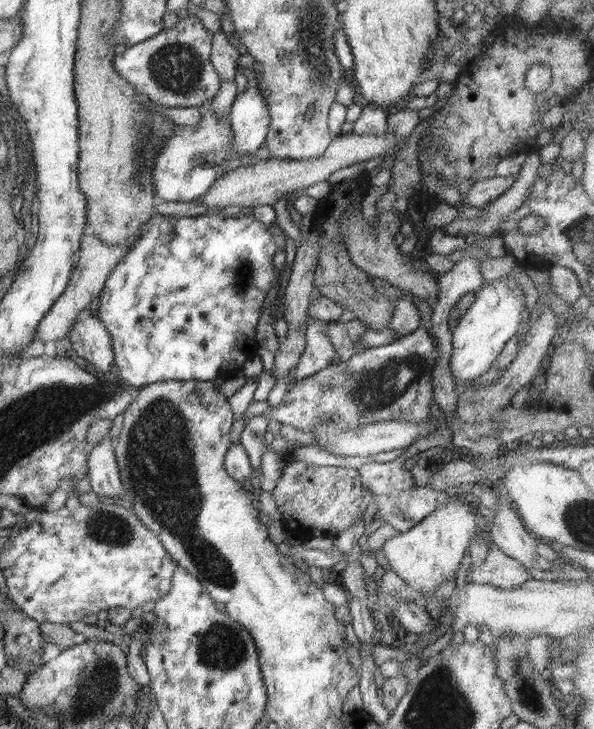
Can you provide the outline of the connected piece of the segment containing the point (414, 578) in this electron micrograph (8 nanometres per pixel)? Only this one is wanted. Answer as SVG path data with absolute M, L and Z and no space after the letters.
M453 497L421 520L420 524L386 540L381 547L391 569L407 582L408 586L424 594L424 598L434 593L443 582L456 578L456 571L466 556L469 540L477 535L481 528L477 522L479 513L472 513L473 504L465 504Z

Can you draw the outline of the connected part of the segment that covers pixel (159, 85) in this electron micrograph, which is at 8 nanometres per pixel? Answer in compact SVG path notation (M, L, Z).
M196 15L179 18L172 29L144 42L122 47L114 55L114 70L127 80L136 92L156 105L174 108L202 108L220 90L221 78L211 61L213 33L208 31Z

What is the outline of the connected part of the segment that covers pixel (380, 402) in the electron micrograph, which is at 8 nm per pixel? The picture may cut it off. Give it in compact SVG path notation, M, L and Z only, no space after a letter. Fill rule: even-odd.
M416 330L413 334L408 334L408 336L400 337L396 339L396 341L382 345L378 347L370 347L366 348L365 351L362 353L355 353L352 357L346 361L342 362L339 359L332 362L332 365L328 365L327 367L323 368L322 370L318 371L311 377L307 377L306 379L302 379L298 381L298 385L293 387L285 394L284 400L278 407L272 407L270 411L266 411L264 415L254 416L247 421L247 425L244 427L244 430L241 434L241 439L239 442L241 445L246 449L248 459L250 460L250 465L252 469L261 471L261 456L265 452L264 449L264 436L267 432L267 422L269 421L277 421L282 424L291 424L294 428L298 428L300 430L304 430L304 432L312 431L315 432L317 426L320 423L326 424L326 426L333 427L334 429L338 429L340 431L346 429L353 429L356 427L366 426L372 423L380 423L384 421L394 421L394 422L427 422L427 420L431 420L433 416L430 414L430 402L435 400L433 395L433 385L431 384L431 378L433 375L433 366L437 363L437 348L436 348L436 341L434 336L428 332L428 330Z

